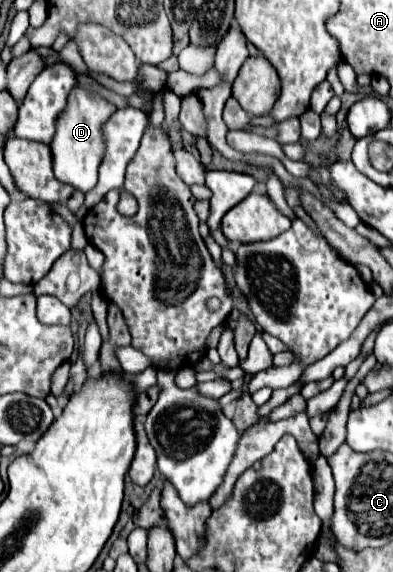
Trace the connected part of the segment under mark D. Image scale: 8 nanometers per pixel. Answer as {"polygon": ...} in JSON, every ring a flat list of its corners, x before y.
{"polygon":[[78,84,70,96,66,108,60,112,56,120,56,134,50,144,52,148,52,164,54,164,54,174,60,182,70,184,84,194,96,186,98,180,98,168,102,164,104,152,106,152,106,142,102,134,102,124,116,112,116,106,102,98,98,92,90,90,84,84]]}

